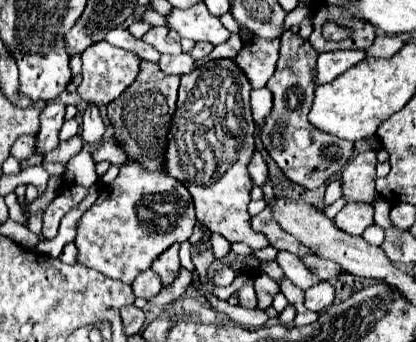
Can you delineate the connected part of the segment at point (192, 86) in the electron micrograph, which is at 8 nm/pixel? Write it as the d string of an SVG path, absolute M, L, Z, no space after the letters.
M210 60L202 68L196 68L194 72L184 74L180 80L182 82L178 90L178 104L176 104L172 128L168 134L166 172L178 178L188 188L188 192L194 198L196 216L200 222L208 226L208 230L222 234L230 242L244 242L254 250L262 250L270 242L264 234L258 234L250 228L250 214L248 214L250 190L254 186L248 174L248 164L256 150L256 144L254 144L256 128L250 112L252 86L246 80L246 74L242 72L242 68L238 68L236 60Z

